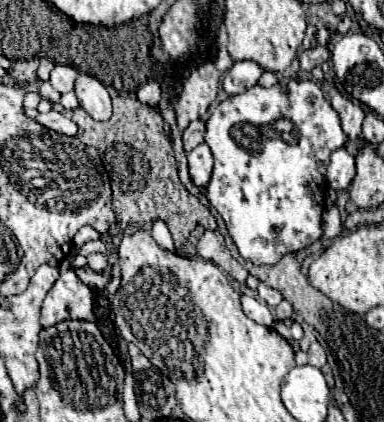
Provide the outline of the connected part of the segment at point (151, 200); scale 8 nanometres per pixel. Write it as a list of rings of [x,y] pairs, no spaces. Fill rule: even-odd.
[[[116,96],[112,100],[112,106],[112,118],[106,122],[95,122],[81,107],[73,111],[72,120],[78,126],[76,137],[87,146],[97,148],[104,162],[104,168],[112,182],[112,210],[116,214],[116,220],[120,224],[144,226],[160,218],[166,222],[176,248],[184,244],[196,226],[214,230],[216,218],[178,180],[174,150],[162,128],[160,112],[138,102],[136,98],[124,96]],[[96,132],[98,143],[95,143]]]

